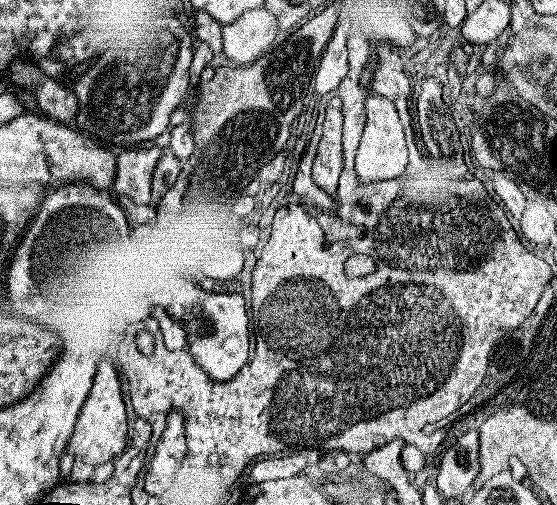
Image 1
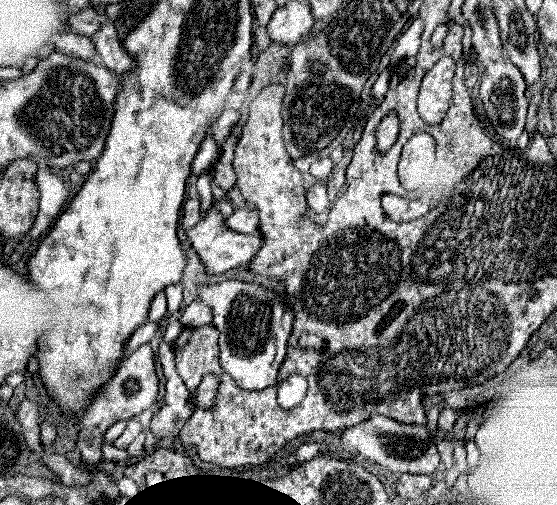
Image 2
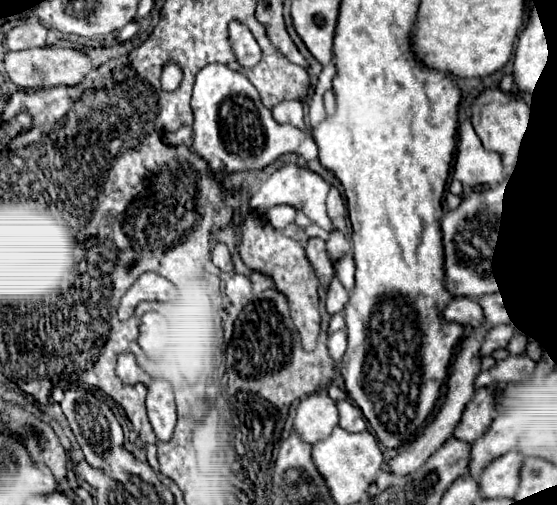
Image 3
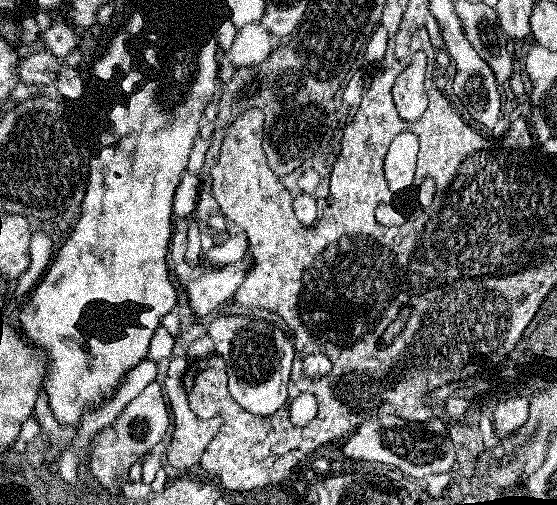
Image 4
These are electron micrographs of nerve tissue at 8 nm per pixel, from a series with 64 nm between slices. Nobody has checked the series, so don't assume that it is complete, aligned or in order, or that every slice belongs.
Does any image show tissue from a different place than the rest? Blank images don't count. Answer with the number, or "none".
none

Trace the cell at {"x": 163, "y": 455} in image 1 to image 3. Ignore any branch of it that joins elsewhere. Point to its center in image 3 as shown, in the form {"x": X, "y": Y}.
{"x": 247, "y": 53}

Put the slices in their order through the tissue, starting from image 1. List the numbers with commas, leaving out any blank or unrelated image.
1, 3, 2, 4

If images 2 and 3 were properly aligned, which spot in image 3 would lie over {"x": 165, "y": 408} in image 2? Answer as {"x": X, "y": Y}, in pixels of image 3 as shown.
{"x": 283, "y": 9}

